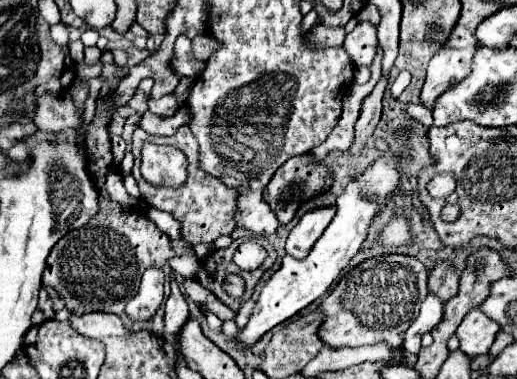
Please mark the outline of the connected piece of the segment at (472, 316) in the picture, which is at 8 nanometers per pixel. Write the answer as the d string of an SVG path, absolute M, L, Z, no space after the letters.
M478 307L472 309L456 331L460 349L470 357L486 355L490 351L490 345L494 343L498 329L500 325L496 325L496 321L490 321Z

